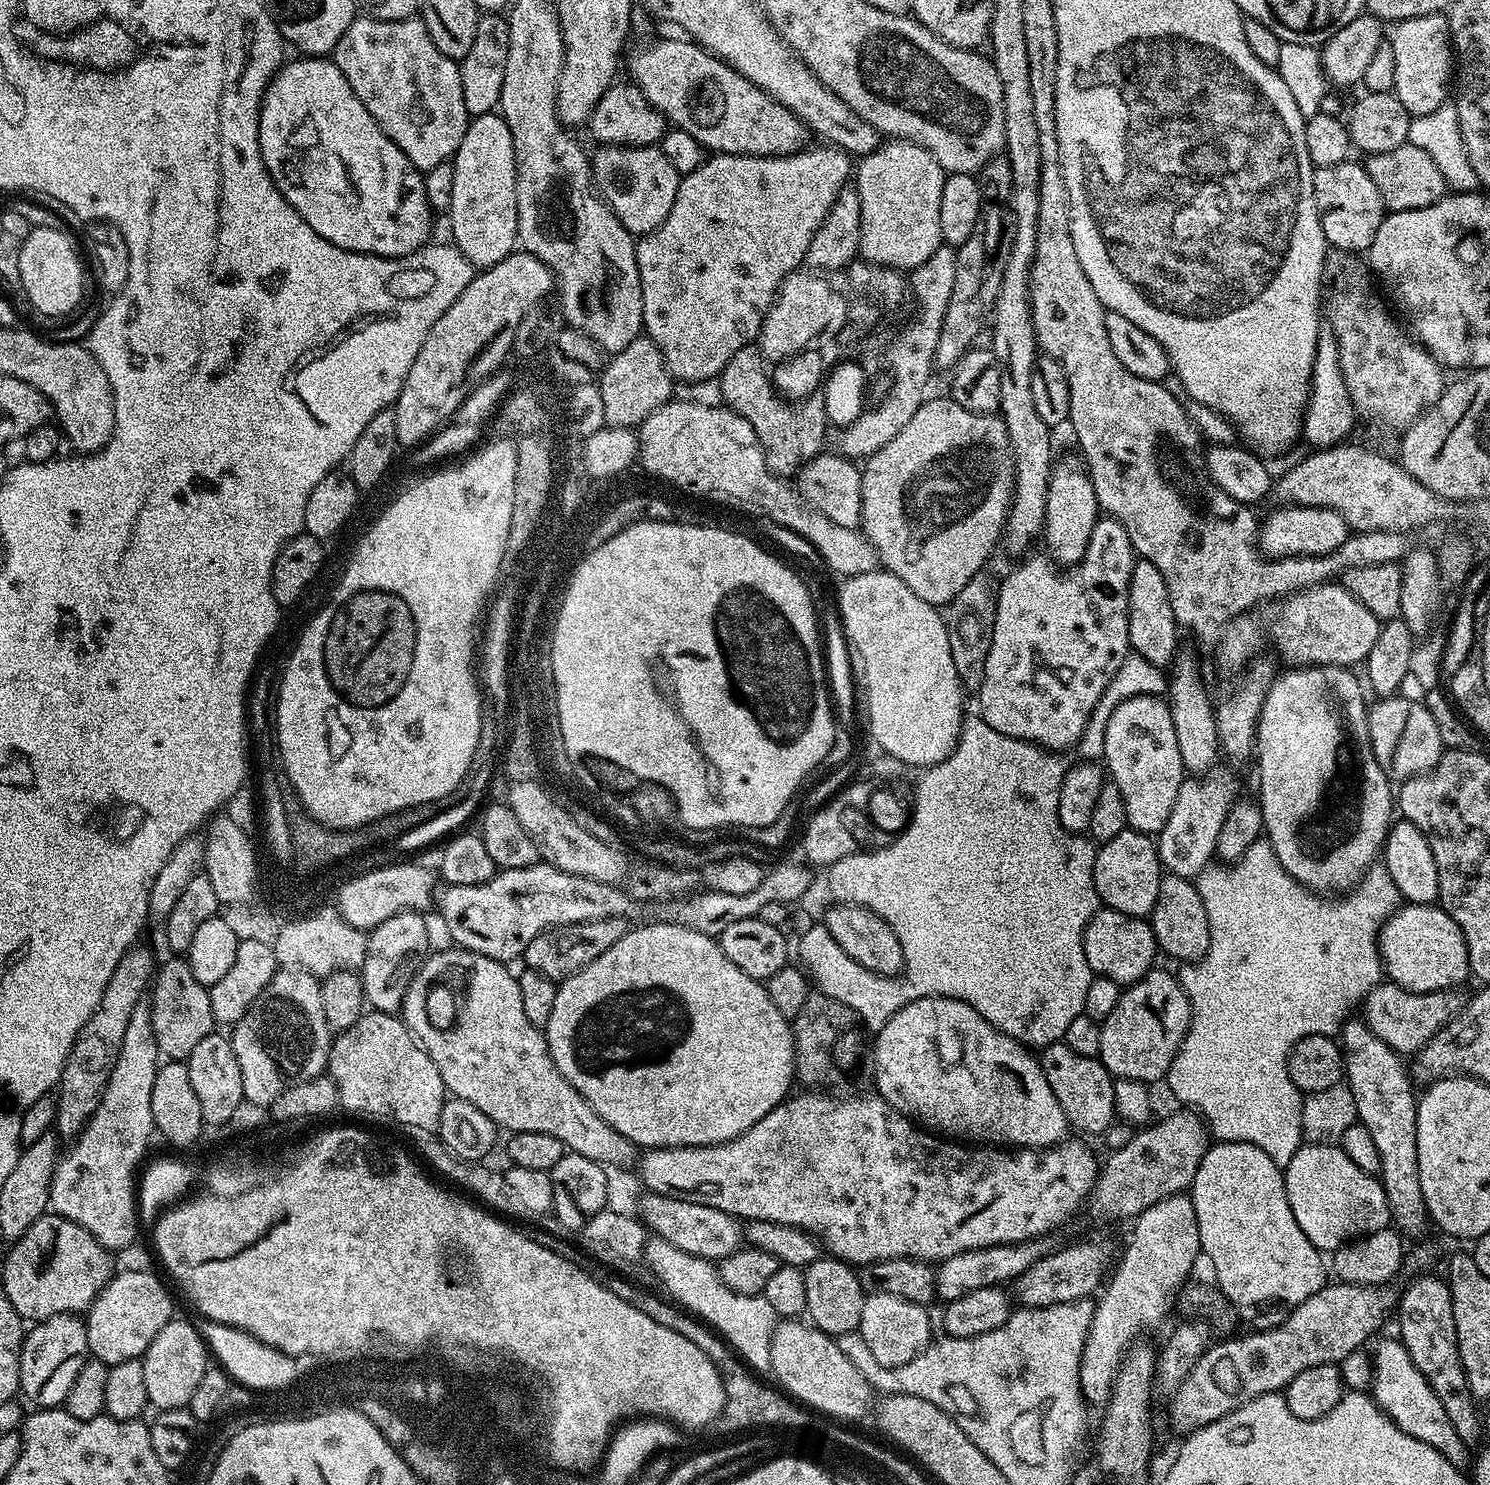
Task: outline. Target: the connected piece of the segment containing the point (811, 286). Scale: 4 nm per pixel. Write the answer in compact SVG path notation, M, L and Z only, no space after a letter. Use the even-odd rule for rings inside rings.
M797 270L780 283L780 291L758 337L758 348L765 361L771 356L784 356L792 352L792 348L802 347L804 340L809 338L837 333L849 323L847 298L823 278L828 279L812 270Z

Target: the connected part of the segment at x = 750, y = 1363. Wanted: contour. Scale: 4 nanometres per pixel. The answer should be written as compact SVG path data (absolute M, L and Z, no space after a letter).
M659 1238L647 1241L646 1264L651 1269L653 1277L664 1283L665 1290L669 1292L667 1295L685 1313L699 1318L707 1327L719 1333L749 1369L757 1373L767 1373L771 1369L770 1342L778 1317L776 1311L770 1307L770 1302L766 1302L762 1294L747 1296L730 1290L730 1286L722 1282L717 1265L713 1261L703 1260L694 1254L686 1254L670 1242Z

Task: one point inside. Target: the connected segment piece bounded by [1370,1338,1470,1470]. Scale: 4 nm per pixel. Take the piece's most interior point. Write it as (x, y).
(1398, 1388)

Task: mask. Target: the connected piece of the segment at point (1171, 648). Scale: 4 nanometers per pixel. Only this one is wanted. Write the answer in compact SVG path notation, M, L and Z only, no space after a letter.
M1137 559L1130 578L1130 598L1128 599L1128 647L1133 653L1155 668L1164 670L1178 655L1176 648L1178 625L1174 610L1170 610L1170 594L1166 590L1166 578L1158 574L1158 566L1149 560Z

